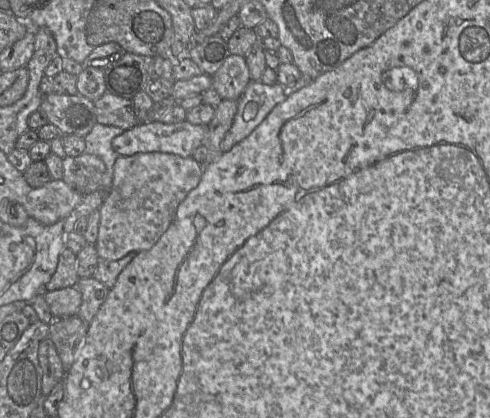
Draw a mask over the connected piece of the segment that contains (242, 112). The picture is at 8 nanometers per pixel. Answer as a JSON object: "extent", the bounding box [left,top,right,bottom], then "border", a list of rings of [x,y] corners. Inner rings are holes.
{"extent":[220,81,286,153],"border":[[[250,81],[237,100],[237,112],[231,128],[220,144],[225,153],[248,137],[267,117],[272,109],[286,99],[284,87],[278,82],[273,85],[261,81]]]}

